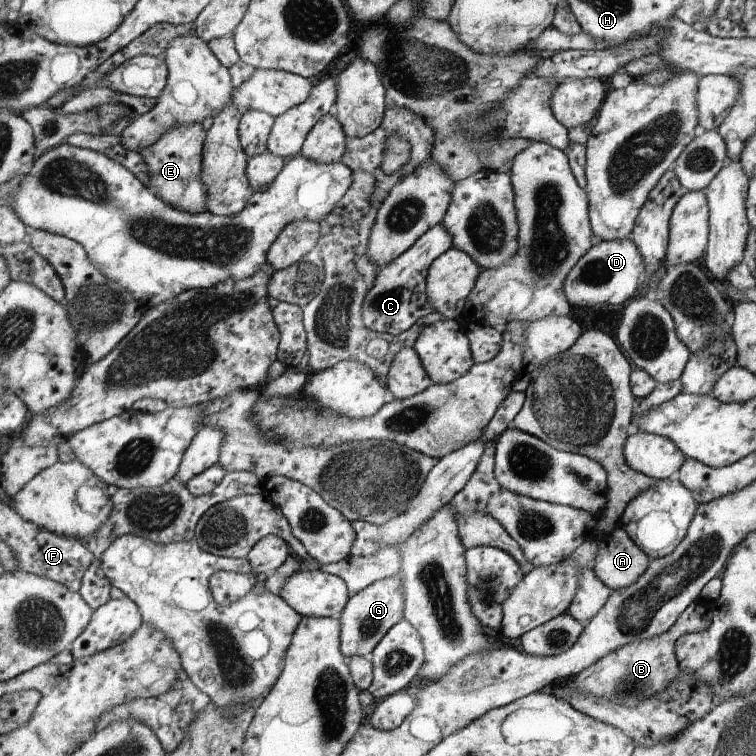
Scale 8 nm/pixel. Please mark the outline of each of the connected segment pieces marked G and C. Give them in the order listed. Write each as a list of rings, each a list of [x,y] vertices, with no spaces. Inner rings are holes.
[[[400,574],[375,582],[352,596],[340,618],[342,624],[341,652],[348,660],[355,656],[371,657],[375,648],[382,643],[383,638],[404,620],[405,596]]]
[[[439,224],[421,236],[407,253],[379,270],[375,287],[364,303],[364,325],[373,331],[387,333],[394,340],[399,334],[409,330],[419,318],[435,312],[427,297],[428,276],[433,262],[452,247],[454,245],[451,234],[443,224]]]

